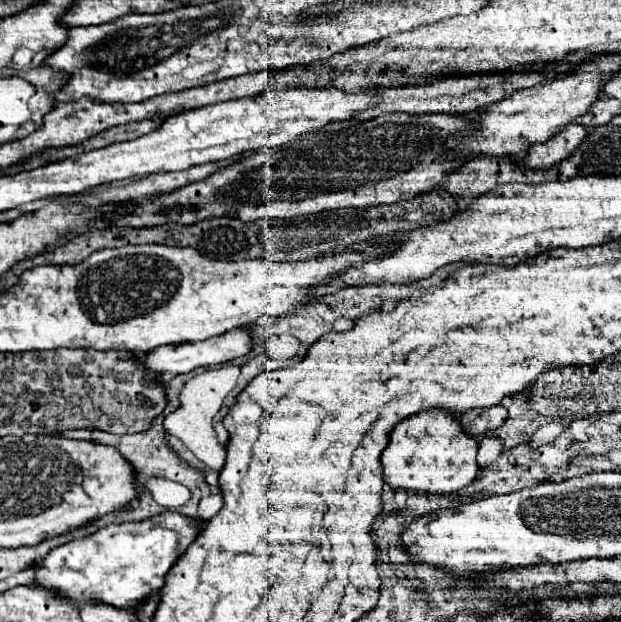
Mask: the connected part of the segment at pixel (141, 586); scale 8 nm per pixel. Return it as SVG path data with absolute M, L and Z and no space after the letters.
M173 510L125 524L109 524L91 536L73 540L49 552L39 570L35 584L59 590L71 600L101 600L111 606L133 606L145 602L149 594L159 592L171 566L195 542L203 522Z

